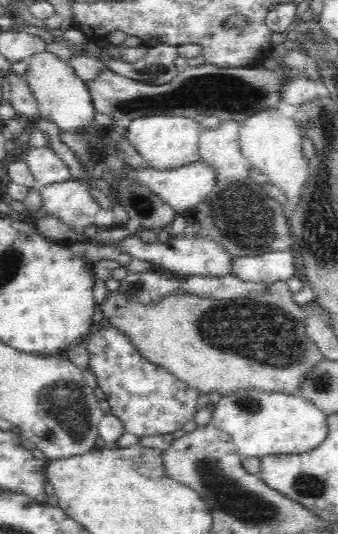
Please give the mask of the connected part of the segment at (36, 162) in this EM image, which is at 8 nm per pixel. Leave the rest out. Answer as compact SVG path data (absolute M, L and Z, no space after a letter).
M49 145L31 147L22 156L39 187L73 179L69 167Z

